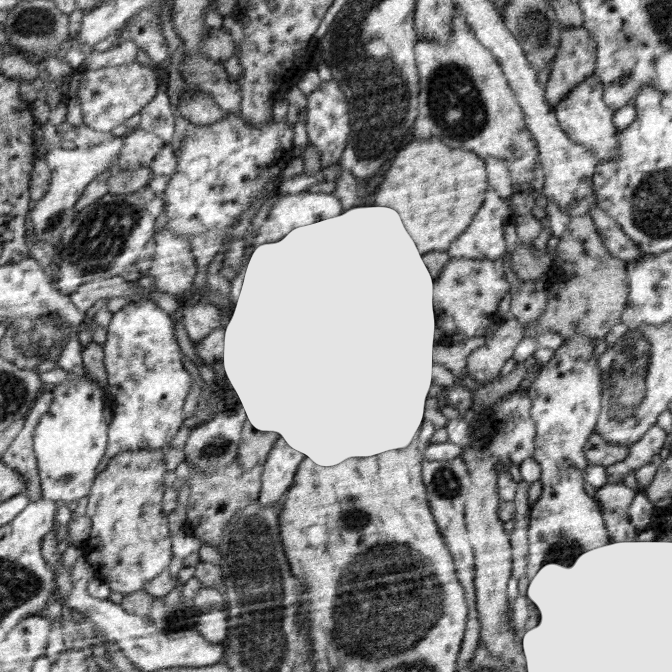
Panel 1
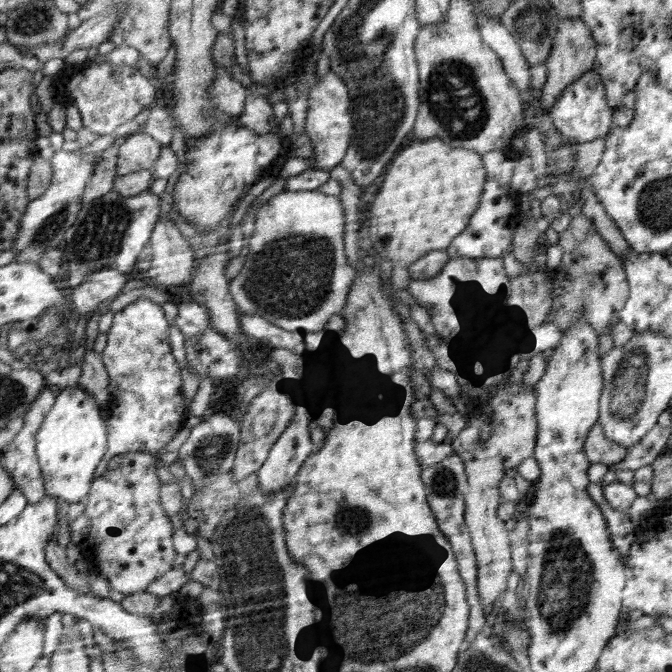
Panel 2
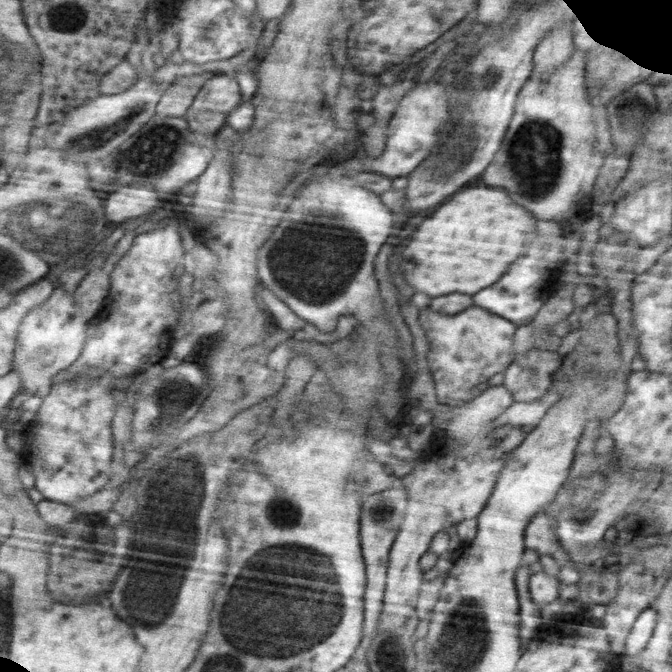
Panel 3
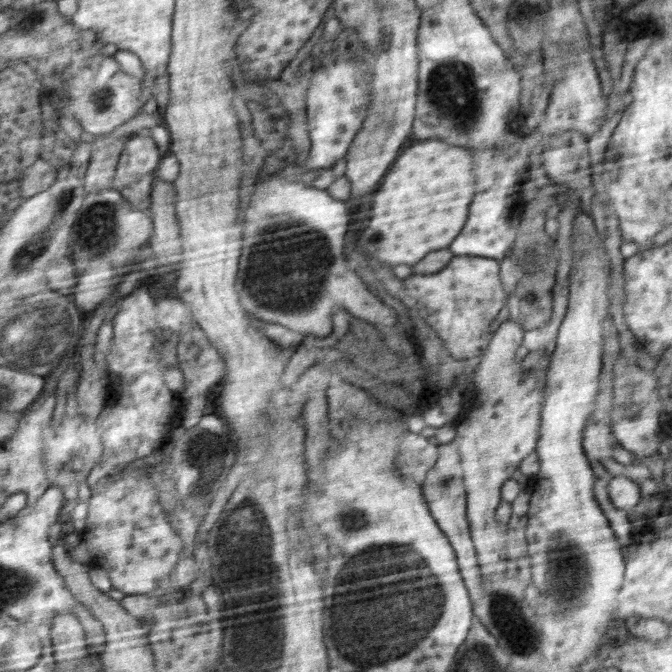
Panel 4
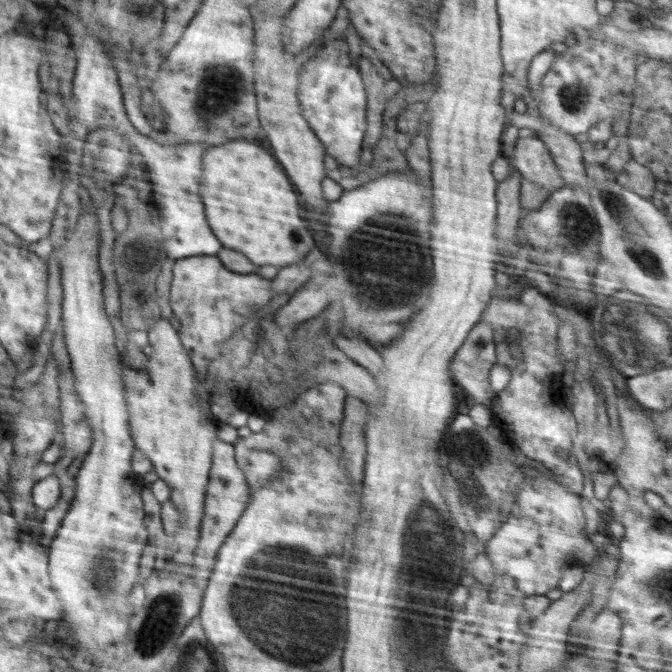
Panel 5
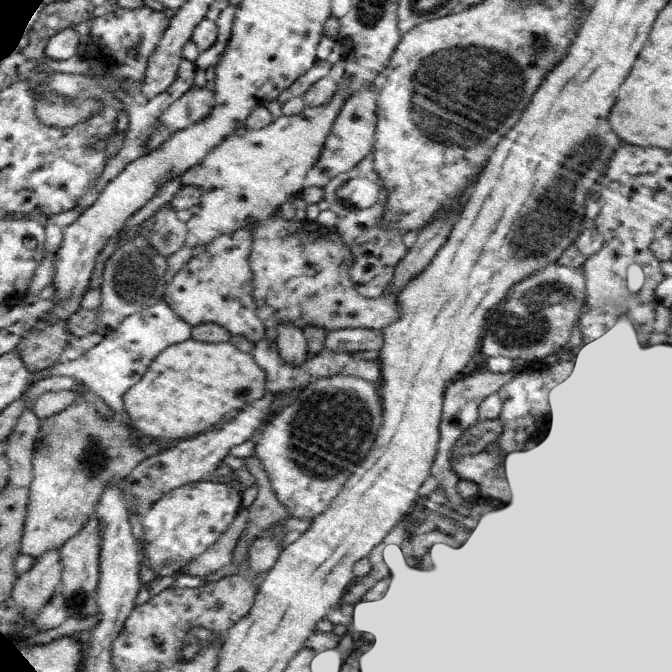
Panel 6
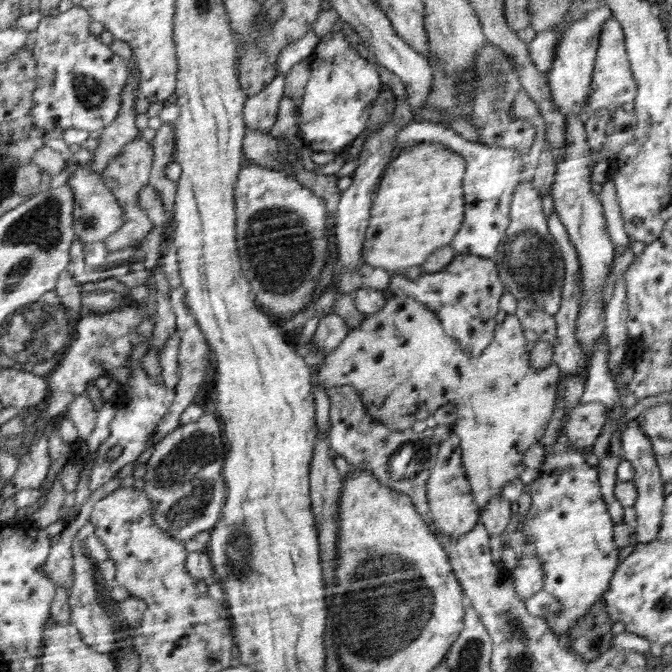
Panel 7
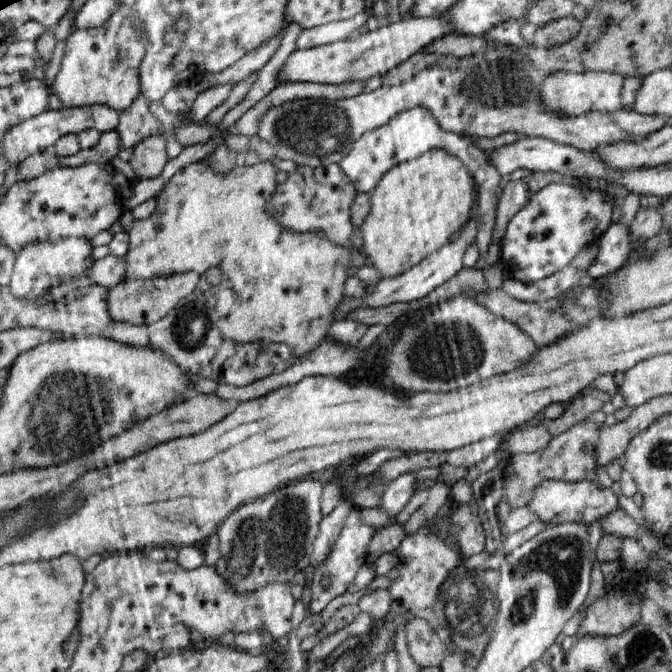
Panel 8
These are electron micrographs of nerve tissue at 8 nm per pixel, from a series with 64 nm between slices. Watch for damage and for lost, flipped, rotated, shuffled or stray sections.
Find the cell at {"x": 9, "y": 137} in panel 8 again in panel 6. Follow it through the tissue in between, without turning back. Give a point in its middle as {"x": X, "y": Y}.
{"x": 162, "y": 69}

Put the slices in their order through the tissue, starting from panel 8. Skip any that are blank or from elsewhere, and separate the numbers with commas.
8, 7, 6, 5, 4, 3, 2, 1

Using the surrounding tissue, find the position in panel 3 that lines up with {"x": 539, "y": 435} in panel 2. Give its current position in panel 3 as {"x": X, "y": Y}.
{"x": 488, "y": 503}

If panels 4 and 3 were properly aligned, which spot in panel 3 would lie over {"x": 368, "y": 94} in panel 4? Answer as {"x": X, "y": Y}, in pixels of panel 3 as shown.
{"x": 455, "y": 123}

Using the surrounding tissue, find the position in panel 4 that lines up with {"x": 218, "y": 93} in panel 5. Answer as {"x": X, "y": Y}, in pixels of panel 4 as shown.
{"x": 453, "y": 93}

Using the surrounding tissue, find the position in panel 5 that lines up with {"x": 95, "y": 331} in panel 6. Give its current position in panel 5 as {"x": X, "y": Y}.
{"x": 142, "y": 192}

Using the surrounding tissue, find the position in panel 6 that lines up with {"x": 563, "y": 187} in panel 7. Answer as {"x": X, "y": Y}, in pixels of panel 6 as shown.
{"x": 65, "y": 314}

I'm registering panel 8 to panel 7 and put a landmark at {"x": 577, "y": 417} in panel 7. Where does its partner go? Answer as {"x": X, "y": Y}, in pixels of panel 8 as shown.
{"x": 157, "y": 154}

